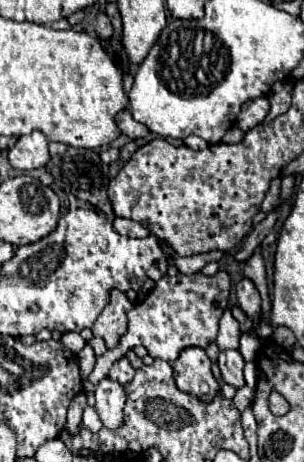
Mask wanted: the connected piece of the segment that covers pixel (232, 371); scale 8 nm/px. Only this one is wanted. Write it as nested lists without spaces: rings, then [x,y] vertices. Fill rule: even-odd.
[[[223,350],[219,354],[219,360],[217,360],[219,368],[221,368],[221,374],[223,374],[223,382],[235,386],[235,388],[241,388],[245,386],[245,380],[243,380],[243,366],[245,366],[245,360],[243,356],[239,354],[239,350]]]

